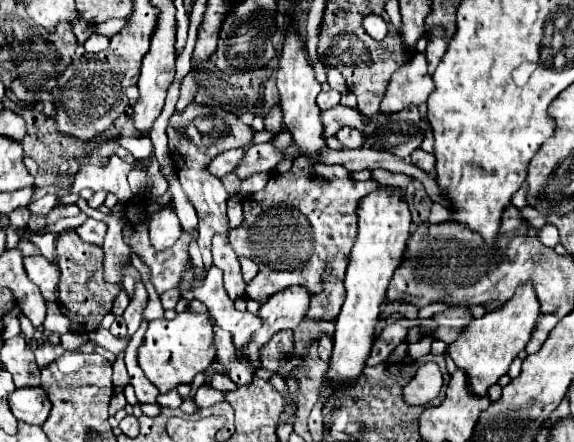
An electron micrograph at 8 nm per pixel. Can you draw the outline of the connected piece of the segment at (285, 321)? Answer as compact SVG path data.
M290 286L278 294L274 294L266 304L262 304L258 316L262 318L260 330L254 332L252 342L242 350L246 360L254 368L262 368L260 364L260 348L280 330L294 330L308 308L308 292L302 286Z

